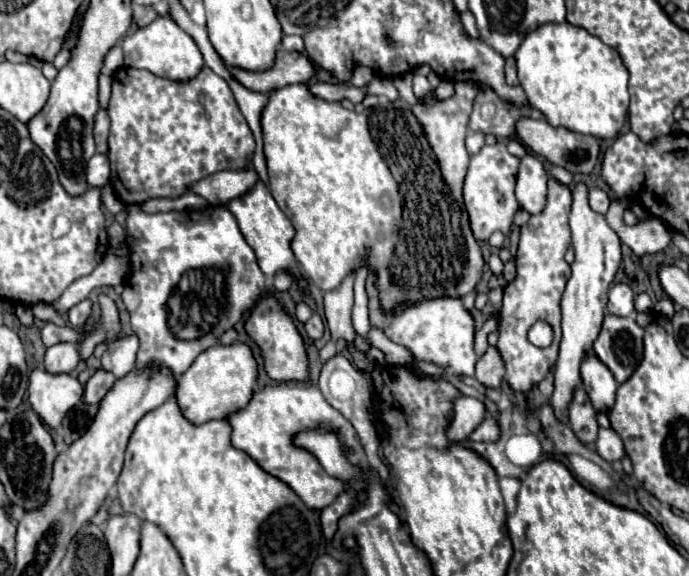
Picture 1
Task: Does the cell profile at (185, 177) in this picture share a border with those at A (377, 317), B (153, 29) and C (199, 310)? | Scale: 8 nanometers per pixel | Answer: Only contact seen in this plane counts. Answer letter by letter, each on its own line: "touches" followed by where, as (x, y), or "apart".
A: apart
B: touches (162, 76)
C: touches (133, 203)

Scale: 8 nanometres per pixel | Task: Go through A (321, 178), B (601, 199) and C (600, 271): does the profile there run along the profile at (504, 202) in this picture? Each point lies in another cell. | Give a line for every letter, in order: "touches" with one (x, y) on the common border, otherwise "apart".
A: touches (464, 202)
B: apart
C: apart

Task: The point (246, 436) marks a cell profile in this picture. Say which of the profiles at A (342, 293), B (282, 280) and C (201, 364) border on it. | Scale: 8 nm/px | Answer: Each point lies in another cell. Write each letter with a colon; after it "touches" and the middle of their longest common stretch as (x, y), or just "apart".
A: apart
B: apart
C: touches (244, 406)

